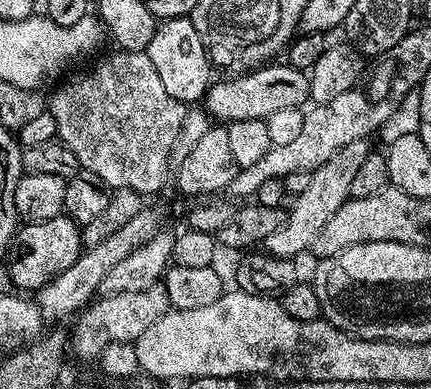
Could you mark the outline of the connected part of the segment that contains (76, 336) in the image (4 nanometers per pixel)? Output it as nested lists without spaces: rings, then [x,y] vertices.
[[[160,285],[147,287],[138,293],[119,291],[116,295],[105,294],[100,298],[90,302],[75,316],[76,324],[73,325],[72,331],[70,330],[71,354],[73,351],[80,359],[95,360],[102,353],[102,349],[106,349],[106,345],[114,341],[133,342],[136,336],[150,325],[154,325],[158,317],[170,310],[168,295]]]

